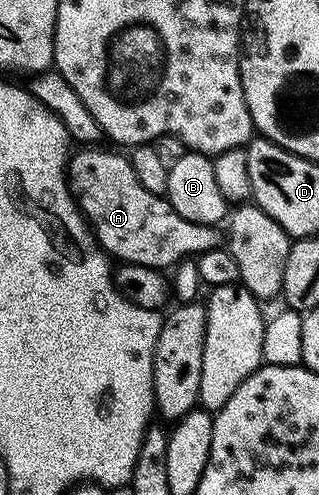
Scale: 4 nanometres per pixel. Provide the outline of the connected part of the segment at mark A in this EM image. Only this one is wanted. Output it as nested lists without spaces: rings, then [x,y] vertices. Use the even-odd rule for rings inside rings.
[[[87,145],[76,150],[70,156],[66,177],[95,240],[112,260],[120,264],[136,263],[171,269],[183,260],[220,246],[218,226],[185,221],[170,201],[164,196],[149,193],[149,189],[137,181],[137,173],[133,173],[126,154],[118,155],[115,151],[102,151],[101,148],[99,145]]]

